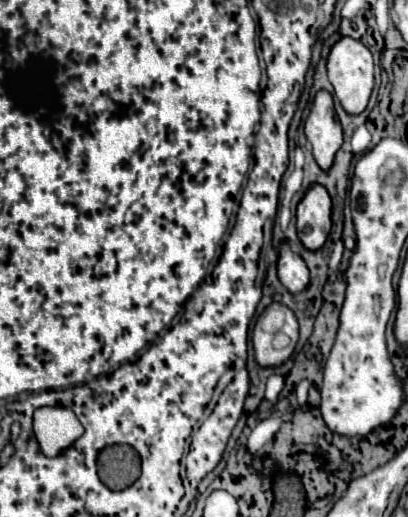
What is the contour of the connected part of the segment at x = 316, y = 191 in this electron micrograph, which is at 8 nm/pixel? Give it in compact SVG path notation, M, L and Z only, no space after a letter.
M311 184L297 204L297 234L307 250L319 250L331 230L331 196L321 184Z

